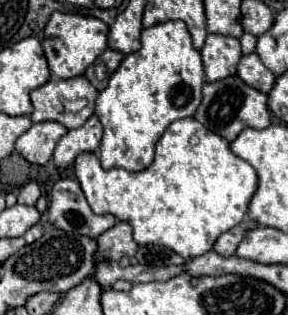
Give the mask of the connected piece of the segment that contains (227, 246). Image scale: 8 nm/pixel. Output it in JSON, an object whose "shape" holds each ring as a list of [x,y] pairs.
{"shape":[[[244,221],[244,223],[240,223],[240,225],[232,227],[230,231],[222,233],[222,235],[216,239],[216,243],[214,243],[214,251],[216,251],[218,255],[222,255],[222,257],[234,255],[238,243],[242,241],[242,233],[246,233],[246,229],[248,229],[248,227],[254,227],[254,225],[258,225],[258,223],[254,223],[254,221]]]}

